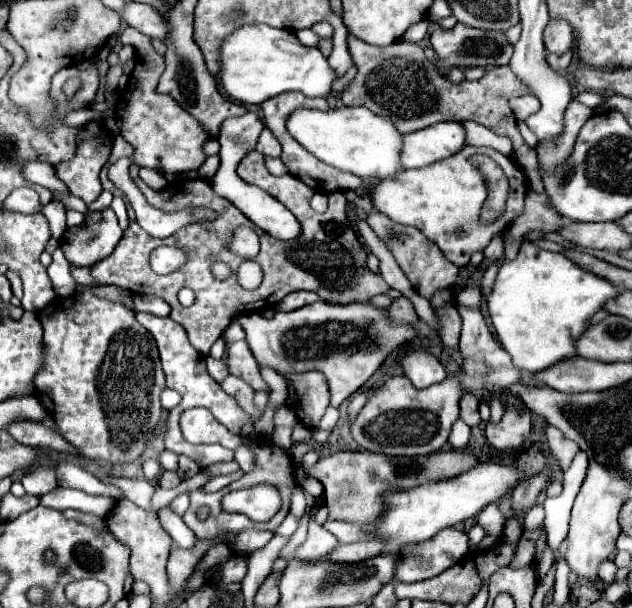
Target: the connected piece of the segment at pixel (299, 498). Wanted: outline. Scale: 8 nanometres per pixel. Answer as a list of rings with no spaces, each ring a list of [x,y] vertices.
[[[297,489],[297,491],[293,493],[291,513],[293,513],[297,519],[301,519],[301,517],[307,513],[307,501],[305,501],[305,495],[303,495],[303,491],[301,491],[301,489]]]

